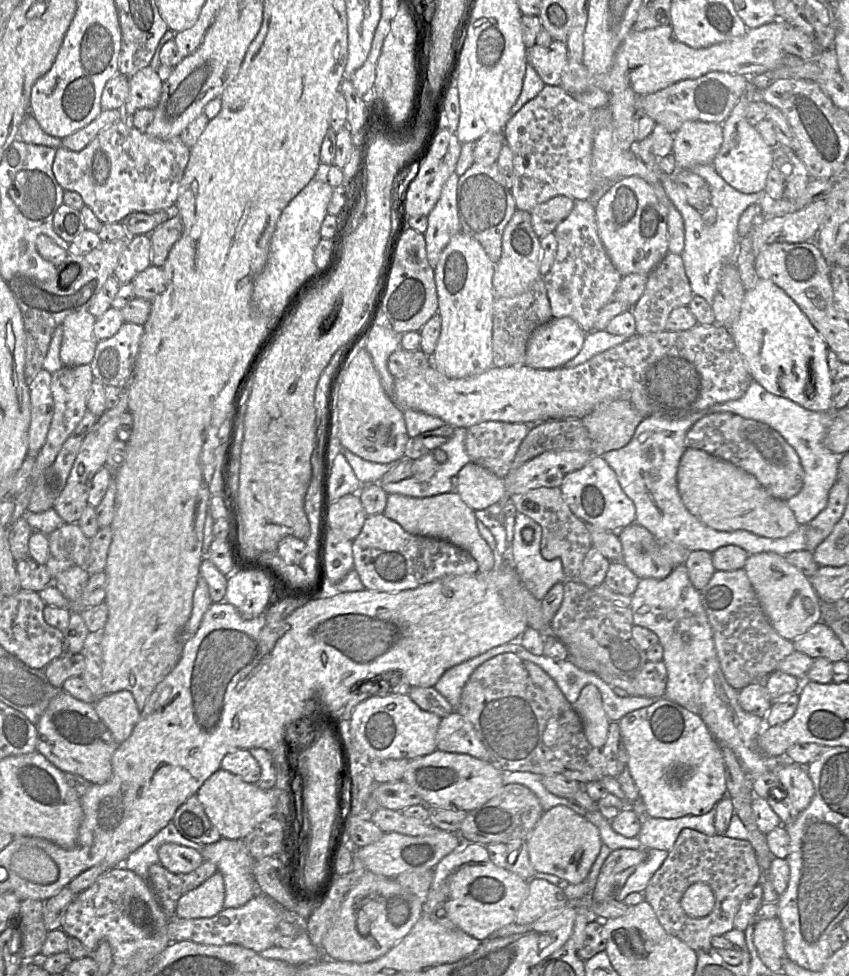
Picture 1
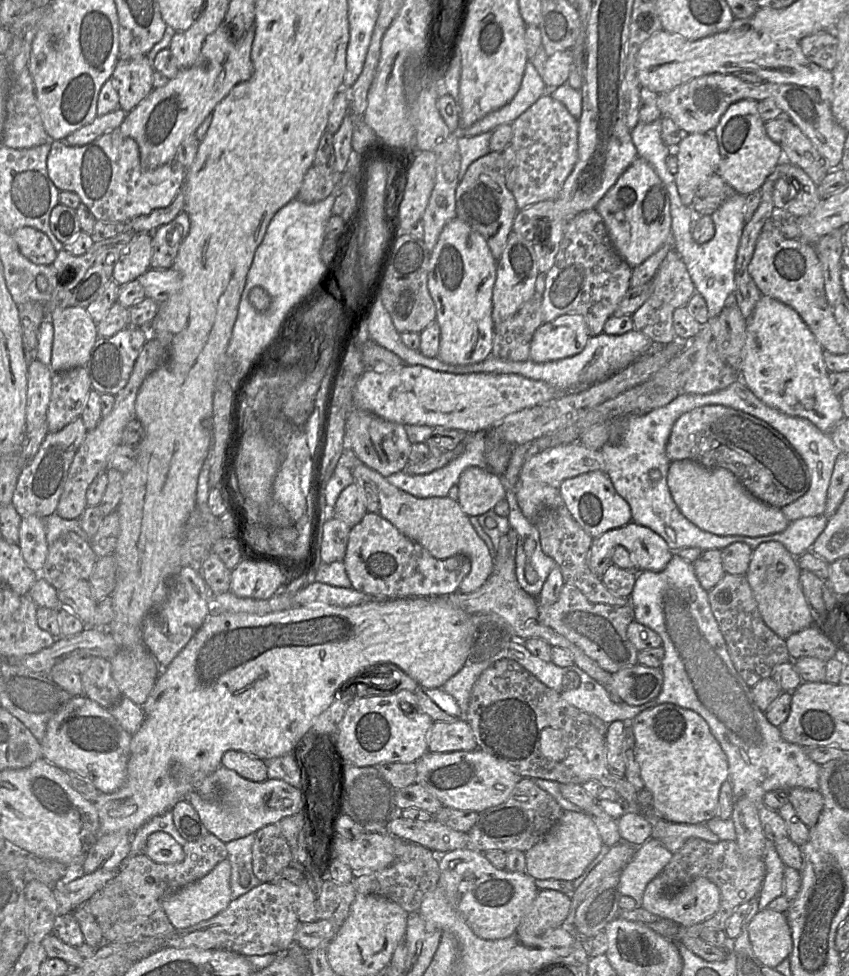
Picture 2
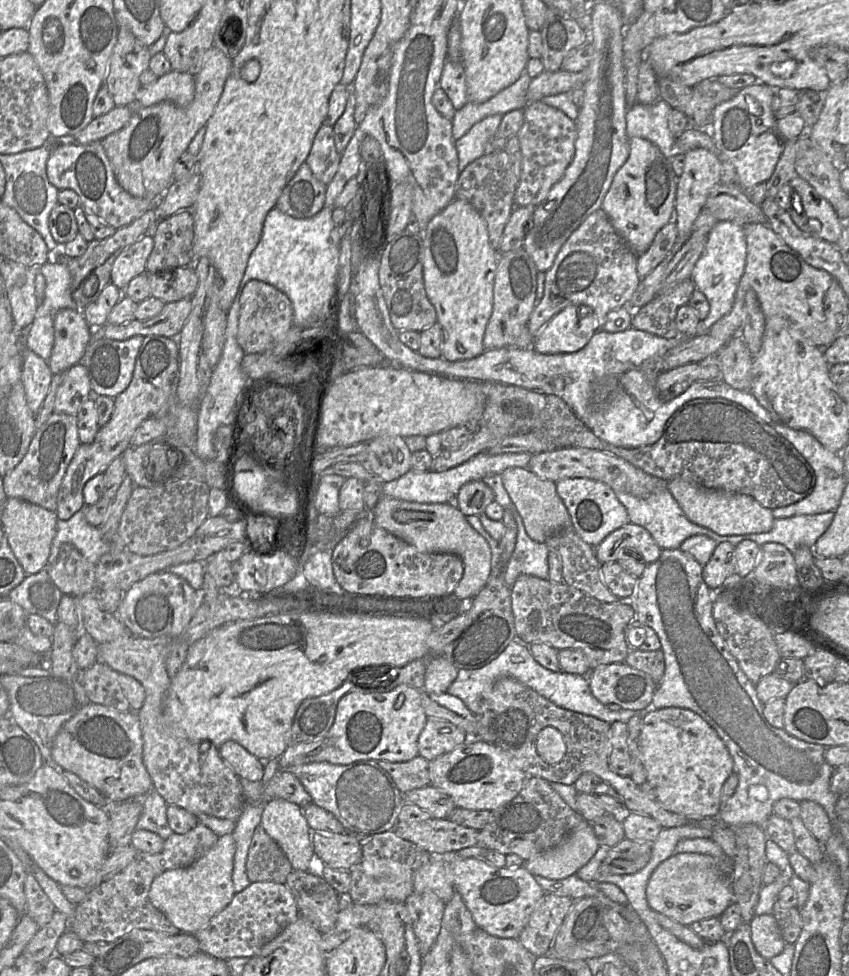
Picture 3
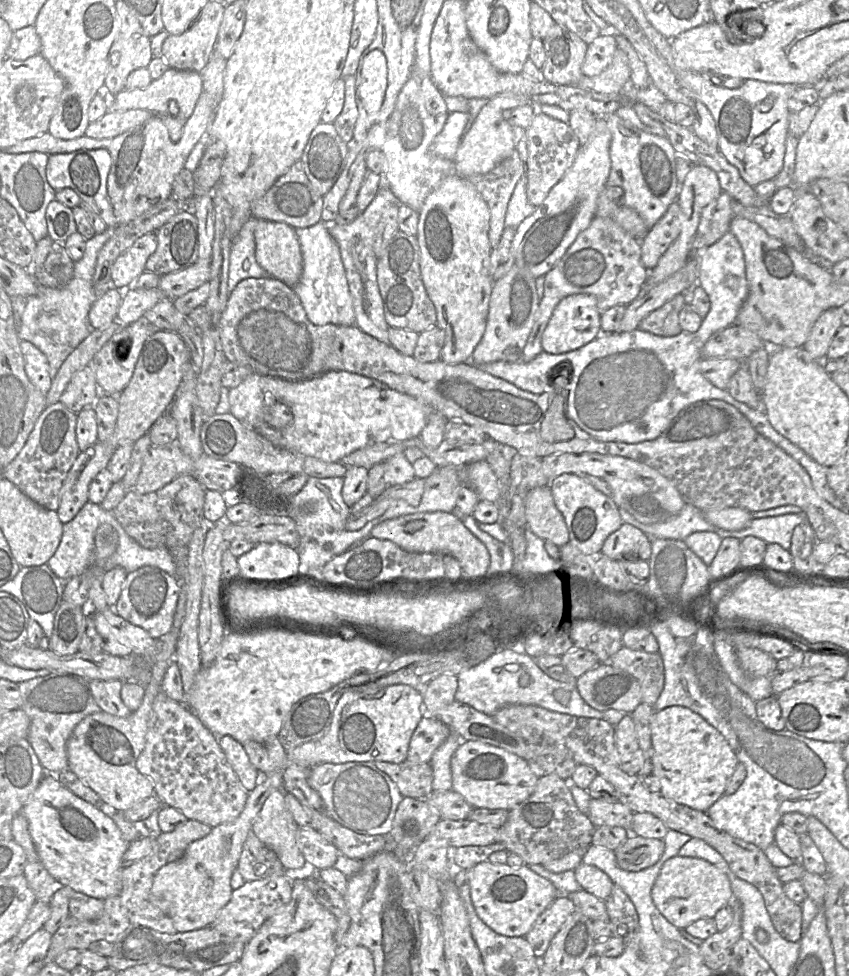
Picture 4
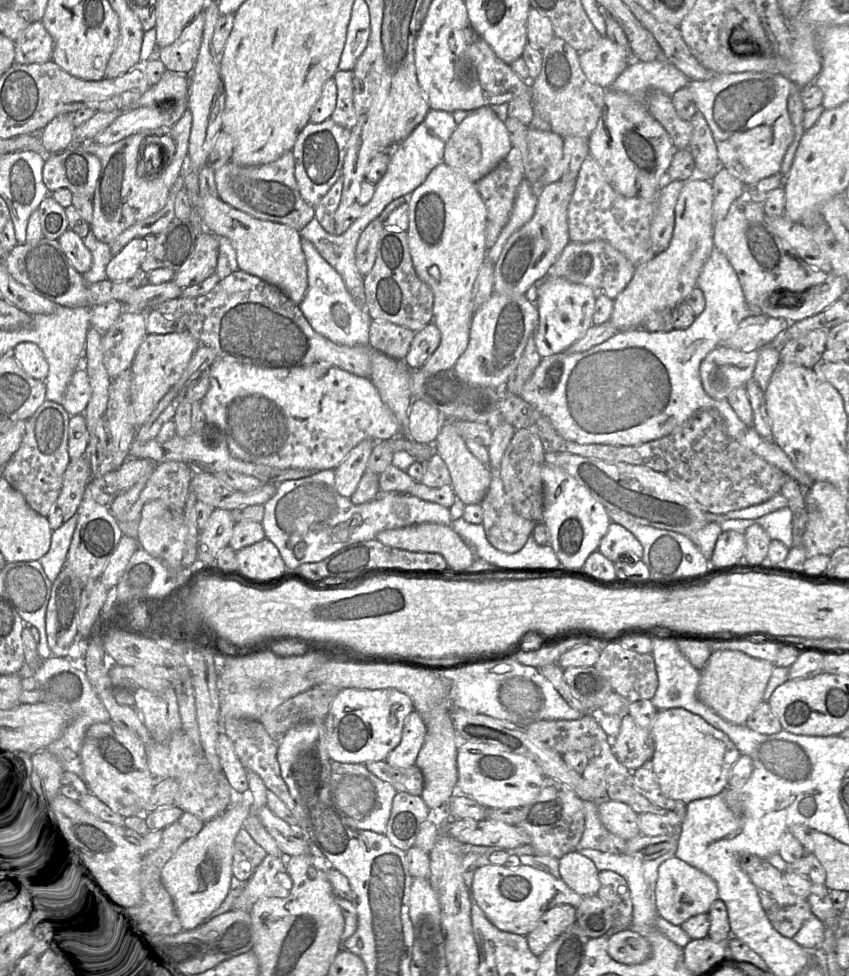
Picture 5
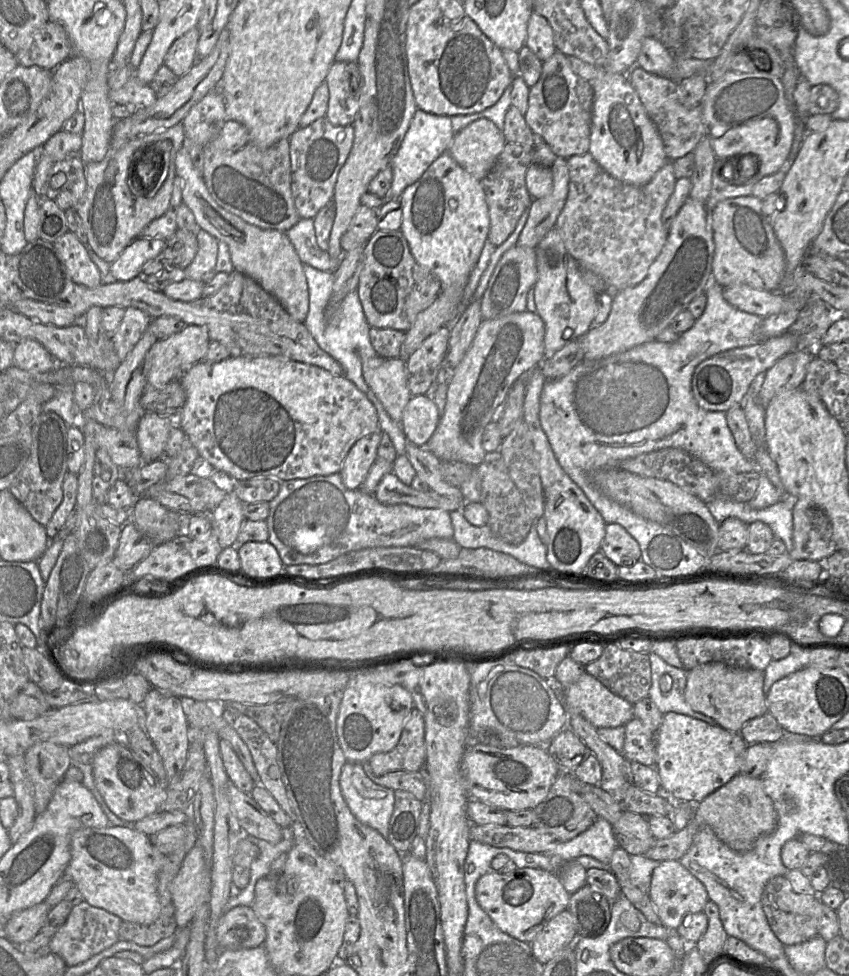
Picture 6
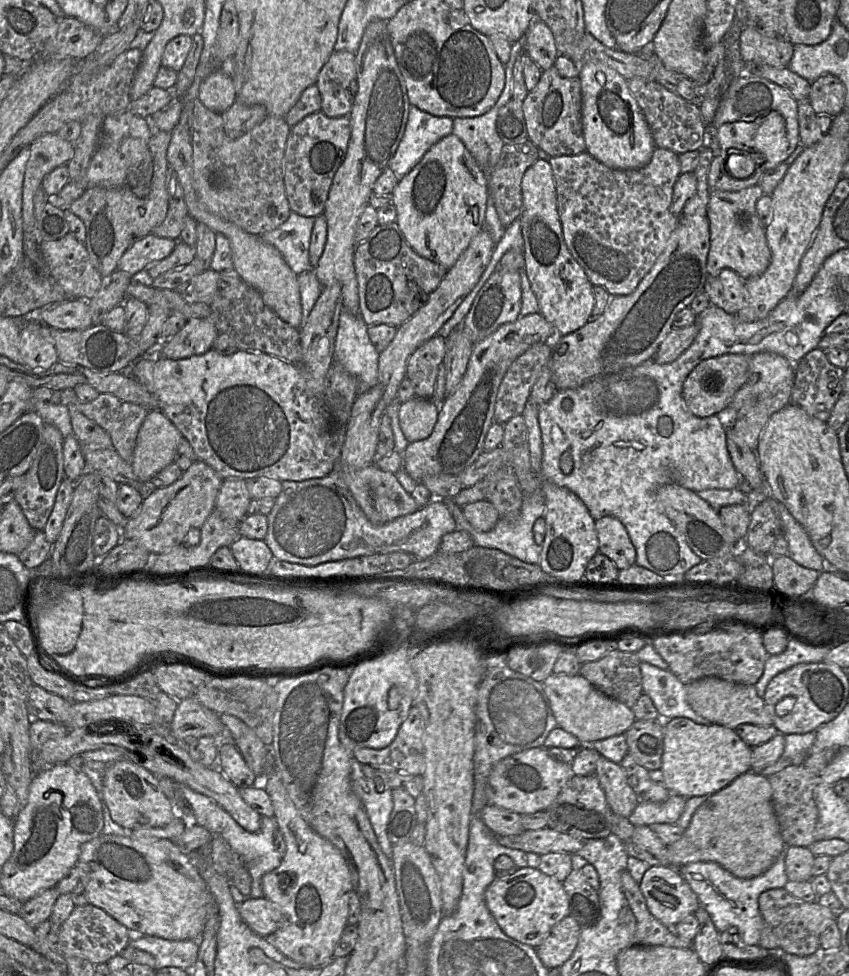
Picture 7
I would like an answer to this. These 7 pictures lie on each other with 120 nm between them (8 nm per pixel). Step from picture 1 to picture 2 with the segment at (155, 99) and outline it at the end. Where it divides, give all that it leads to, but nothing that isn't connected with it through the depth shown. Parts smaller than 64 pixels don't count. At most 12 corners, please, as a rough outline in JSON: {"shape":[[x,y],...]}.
{"shape":[[147,56],[116,63],[111,80],[126,113],[153,90]]}

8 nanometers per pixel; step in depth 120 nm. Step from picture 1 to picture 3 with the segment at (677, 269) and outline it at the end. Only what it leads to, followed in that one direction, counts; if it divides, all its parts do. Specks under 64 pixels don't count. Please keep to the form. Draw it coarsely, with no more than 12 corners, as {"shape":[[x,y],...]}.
{"shape":[[690,278],[633,312],[631,328],[678,337],[677,310],[695,289]]}

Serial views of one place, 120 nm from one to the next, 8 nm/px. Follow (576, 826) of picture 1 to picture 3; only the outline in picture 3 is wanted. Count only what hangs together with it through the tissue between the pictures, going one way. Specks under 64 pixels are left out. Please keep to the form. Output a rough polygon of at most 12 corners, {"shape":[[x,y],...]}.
{"shape":[[584,820],[559,845],[525,861],[534,876],[564,879],[599,846]]}

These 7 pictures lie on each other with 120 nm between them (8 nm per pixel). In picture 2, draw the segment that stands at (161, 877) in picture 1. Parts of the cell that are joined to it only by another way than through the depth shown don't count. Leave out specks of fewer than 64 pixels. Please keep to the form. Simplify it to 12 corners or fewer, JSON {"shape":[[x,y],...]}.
{"shape":[[210,832],[174,864],[128,857],[87,909],[104,943],[173,932],[162,900],[228,857]]}

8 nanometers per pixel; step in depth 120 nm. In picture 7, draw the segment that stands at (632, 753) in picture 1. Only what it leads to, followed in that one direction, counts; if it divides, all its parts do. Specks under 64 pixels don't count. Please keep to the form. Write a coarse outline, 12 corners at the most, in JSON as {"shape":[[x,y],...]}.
{"shape":[[665,719],[658,778],[712,795],[751,770],[733,729]]}

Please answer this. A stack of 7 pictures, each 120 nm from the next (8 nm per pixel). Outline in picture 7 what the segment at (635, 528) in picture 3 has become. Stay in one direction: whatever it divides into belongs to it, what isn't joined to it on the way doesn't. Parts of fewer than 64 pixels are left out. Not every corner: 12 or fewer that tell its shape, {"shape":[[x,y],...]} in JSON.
{"shape":[[614,516],[595,520],[599,552],[619,570],[635,564],[636,549]]}

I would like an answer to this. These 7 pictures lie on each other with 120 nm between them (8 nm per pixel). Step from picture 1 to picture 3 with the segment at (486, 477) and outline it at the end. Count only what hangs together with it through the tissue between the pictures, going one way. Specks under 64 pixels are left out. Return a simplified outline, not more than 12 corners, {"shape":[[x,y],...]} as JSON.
{"shape":[[482,480],[459,489],[458,509],[464,516],[480,515],[494,501]]}

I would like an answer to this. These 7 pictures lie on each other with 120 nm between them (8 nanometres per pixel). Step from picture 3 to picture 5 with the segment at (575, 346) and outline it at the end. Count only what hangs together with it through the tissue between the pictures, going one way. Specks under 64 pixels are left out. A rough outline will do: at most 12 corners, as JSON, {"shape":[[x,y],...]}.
{"shape":[[564,278],[538,284],[534,332],[541,358],[593,325],[596,296]]}

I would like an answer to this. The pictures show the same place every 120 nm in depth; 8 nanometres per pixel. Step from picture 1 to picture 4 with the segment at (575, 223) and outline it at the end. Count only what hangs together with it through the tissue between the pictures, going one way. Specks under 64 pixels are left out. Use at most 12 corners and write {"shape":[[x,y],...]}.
{"shape":[[595,216],[544,276],[522,353],[543,351],[555,307],[627,306],[648,273],[639,240]]}

